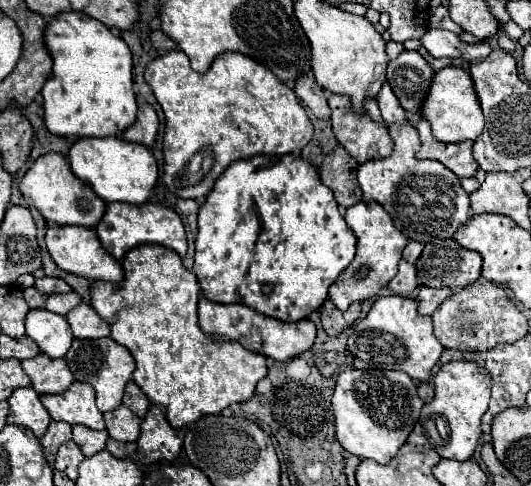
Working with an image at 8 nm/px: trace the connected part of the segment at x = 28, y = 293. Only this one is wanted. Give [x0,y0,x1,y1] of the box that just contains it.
[23,287,47,309]

